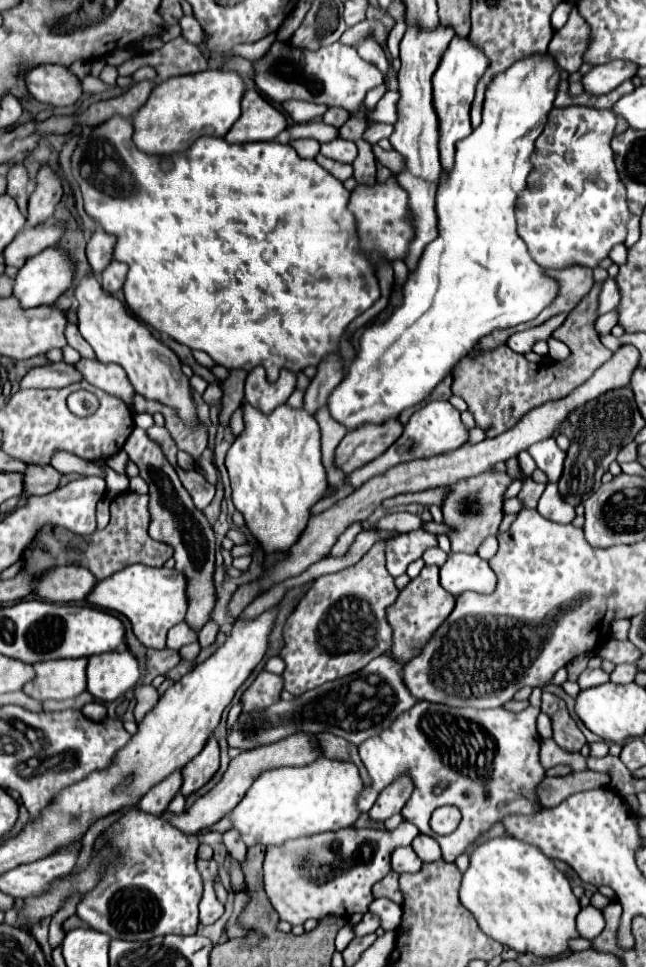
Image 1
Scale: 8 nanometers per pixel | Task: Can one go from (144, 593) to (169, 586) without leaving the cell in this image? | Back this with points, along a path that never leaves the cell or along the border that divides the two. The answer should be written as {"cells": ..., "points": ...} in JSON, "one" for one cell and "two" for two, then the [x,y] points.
{"cells":"one","points":[[156,594]]}

